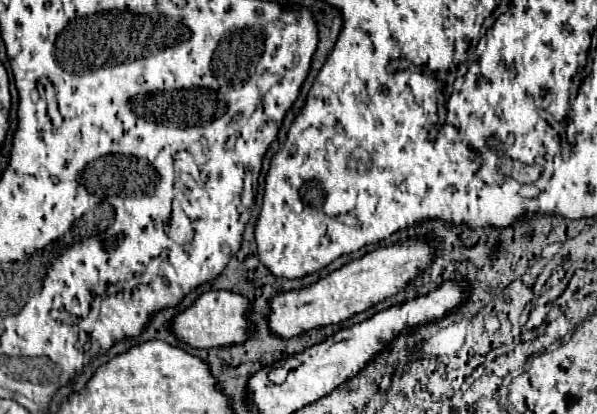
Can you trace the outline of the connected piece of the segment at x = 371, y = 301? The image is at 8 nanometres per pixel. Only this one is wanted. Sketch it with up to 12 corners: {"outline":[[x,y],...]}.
{"outline":[[424,239],[382,247],[276,293],[268,327],[292,339],[396,295],[430,265]]}

